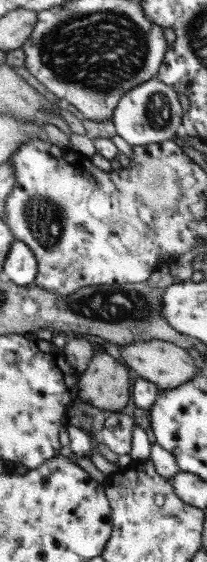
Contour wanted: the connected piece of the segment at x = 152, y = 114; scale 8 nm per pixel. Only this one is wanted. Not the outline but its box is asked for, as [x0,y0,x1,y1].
[113,78,184,147]

